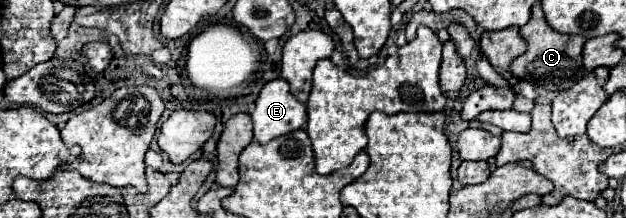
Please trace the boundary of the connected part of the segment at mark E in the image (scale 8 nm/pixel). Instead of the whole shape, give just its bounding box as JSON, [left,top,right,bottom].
[252,79,306,143]

